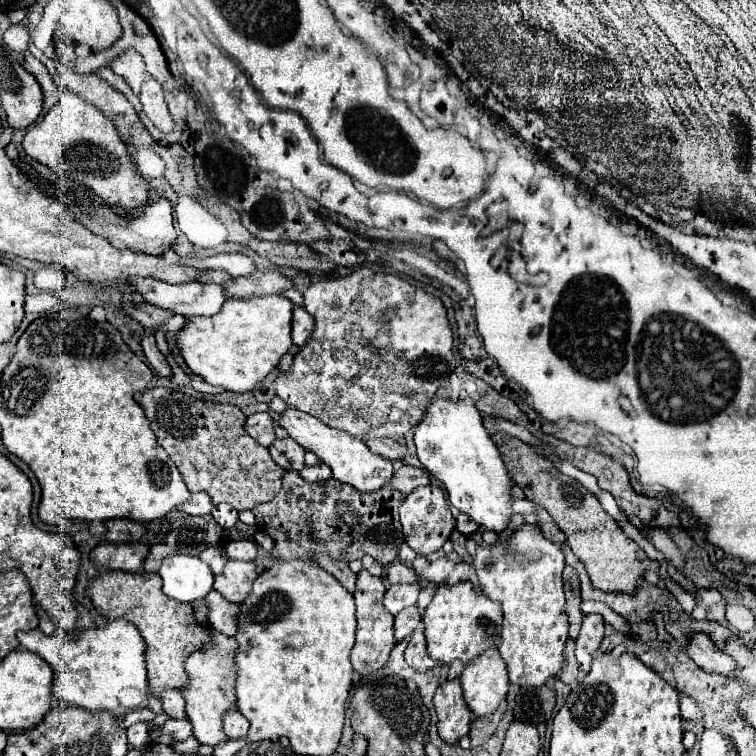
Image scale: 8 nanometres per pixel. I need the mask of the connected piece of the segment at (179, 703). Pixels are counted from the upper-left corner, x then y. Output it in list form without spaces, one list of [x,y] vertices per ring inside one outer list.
[[[175,688],[165,690],[165,692],[161,692],[159,700],[161,700],[163,710],[169,718],[173,718],[173,720],[175,718],[185,718],[185,700],[183,700],[179,690],[175,690]]]

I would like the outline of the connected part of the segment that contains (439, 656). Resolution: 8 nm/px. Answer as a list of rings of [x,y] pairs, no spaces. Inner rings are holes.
[[[465,580],[453,586],[437,586],[433,600],[423,616],[427,652],[437,662],[451,664],[453,660],[461,660],[463,664],[467,664],[485,648],[499,644],[501,620],[503,620],[501,606],[497,602],[491,602],[485,596],[485,592],[473,582]]]

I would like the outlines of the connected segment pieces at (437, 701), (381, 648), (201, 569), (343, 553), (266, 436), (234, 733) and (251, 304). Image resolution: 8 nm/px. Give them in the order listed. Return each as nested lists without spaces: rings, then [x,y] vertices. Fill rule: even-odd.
[[[445,680],[433,698],[437,716],[439,716],[439,736],[449,742],[455,744],[461,736],[469,734],[469,726],[471,726],[471,710],[467,708],[465,700],[463,700],[463,692],[461,692],[461,684],[459,680]]]
[[[361,570],[357,574],[357,588],[353,592],[355,606],[357,606],[357,642],[351,650],[351,664],[359,674],[371,674],[383,668],[391,648],[395,646],[393,616],[383,606],[383,594],[385,594],[385,586],[379,576],[369,574],[367,570]]]
[[[171,554],[159,568],[163,578],[163,592],[179,602],[193,602],[205,598],[213,588],[213,574],[199,556]]]
[[[319,462],[315,466],[305,466],[301,472],[285,472],[279,494],[271,502],[257,504],[253,514],[257,518],[257,526],[265,528],[265,532],[275,540],[273,556],[279,560],[309,558],[313,552],[329,552],[337,560],[351,562],[369,554],[381,566],[389,566],[397,558],[403,544],[397,512],[403,498],[405,496],[401,492],[391,488],[361,494],[355,488],[333,480],[331,468]]]
[[[259,412],[259,414],[249,416],[245,422],[245,430],[261,446],[271,446],[275,440],[275,422],[267,412]]]
[[[227,710],[225,712],[225,716],[223,716],[223,732],[229,738],[243,738],[243,736],[247,736],[247,730],[249,730],[249,722],[239,710]]]
[[[261,296],[253,300],[227,298],[221,312],[215,316],[187,320],[177,336],[177,344],[193,374],[201,376],[211,386],[245,394],[253,392],[293,346],[291,322],[293,304],[285,296]]]

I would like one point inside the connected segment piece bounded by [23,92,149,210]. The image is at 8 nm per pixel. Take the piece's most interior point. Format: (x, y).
(74, 139)

